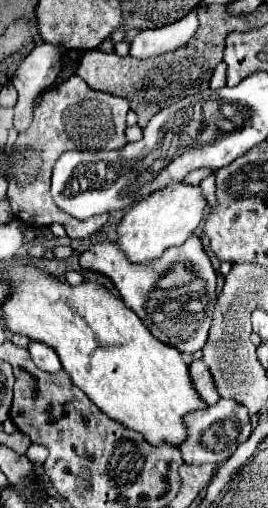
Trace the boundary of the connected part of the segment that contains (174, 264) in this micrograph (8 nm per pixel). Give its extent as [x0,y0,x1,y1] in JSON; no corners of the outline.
[80,234,216,354]

